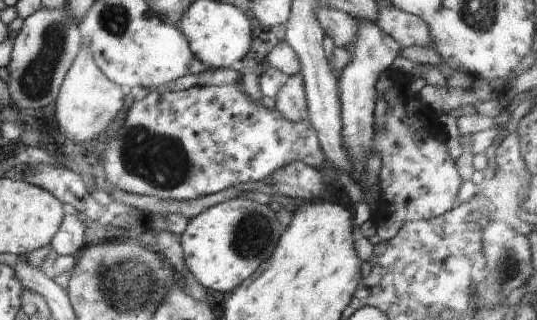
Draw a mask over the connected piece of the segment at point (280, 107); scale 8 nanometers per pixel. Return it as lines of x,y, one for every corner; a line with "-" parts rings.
300,73
291,76
279,88
276,95
276,110
290,122
307,120
308,109
303,87
303,80

